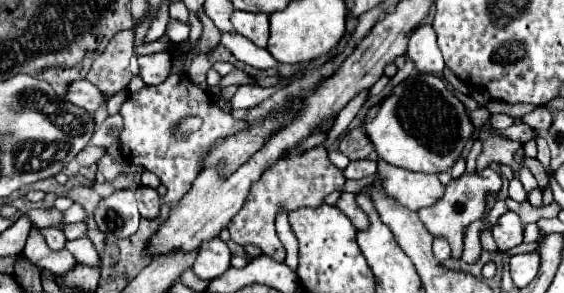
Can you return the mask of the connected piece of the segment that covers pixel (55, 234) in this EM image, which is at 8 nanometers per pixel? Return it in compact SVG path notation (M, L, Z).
M51 225L51 227L43 227L39 229L39 233L45 237L45 243L49 245L49 249L53 251L59 251L65 247L65 233L63 233L63 227L61 225Z

